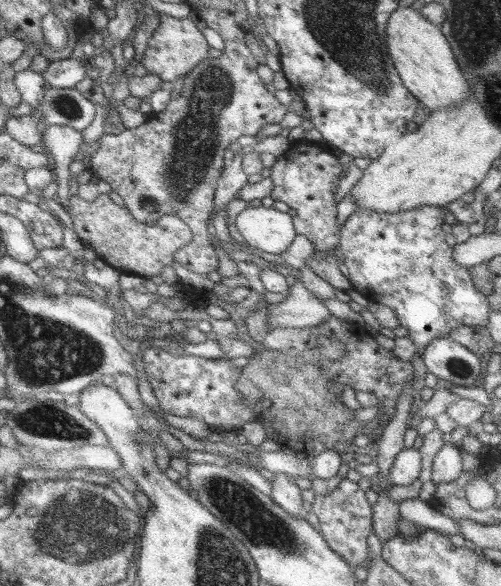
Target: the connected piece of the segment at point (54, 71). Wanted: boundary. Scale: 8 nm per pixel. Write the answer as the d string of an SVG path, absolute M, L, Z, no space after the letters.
M68 58L50 61L41 74L50 88L66 89L74 88L84 79L85 73L86 69L80 59Z

